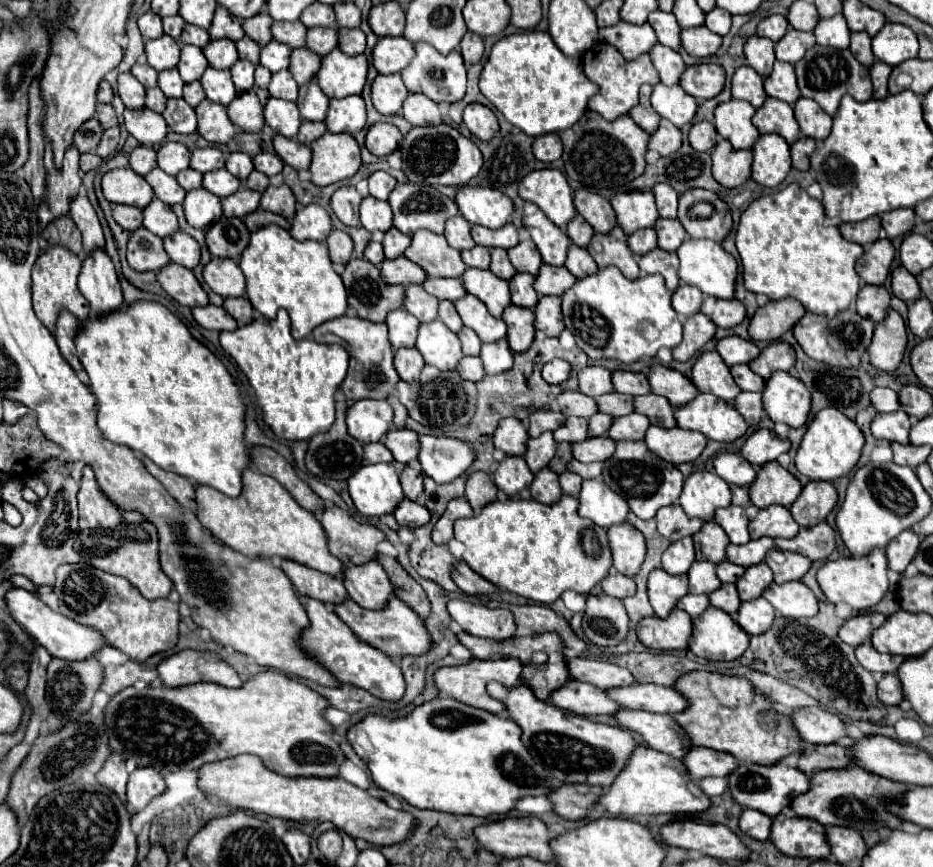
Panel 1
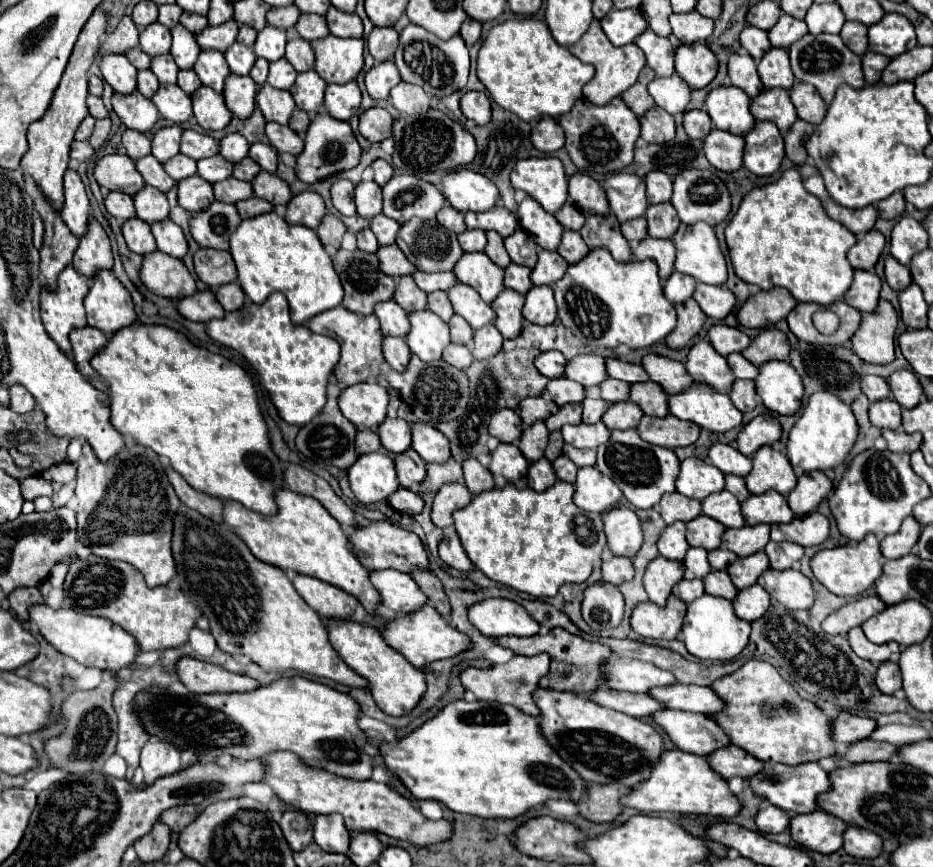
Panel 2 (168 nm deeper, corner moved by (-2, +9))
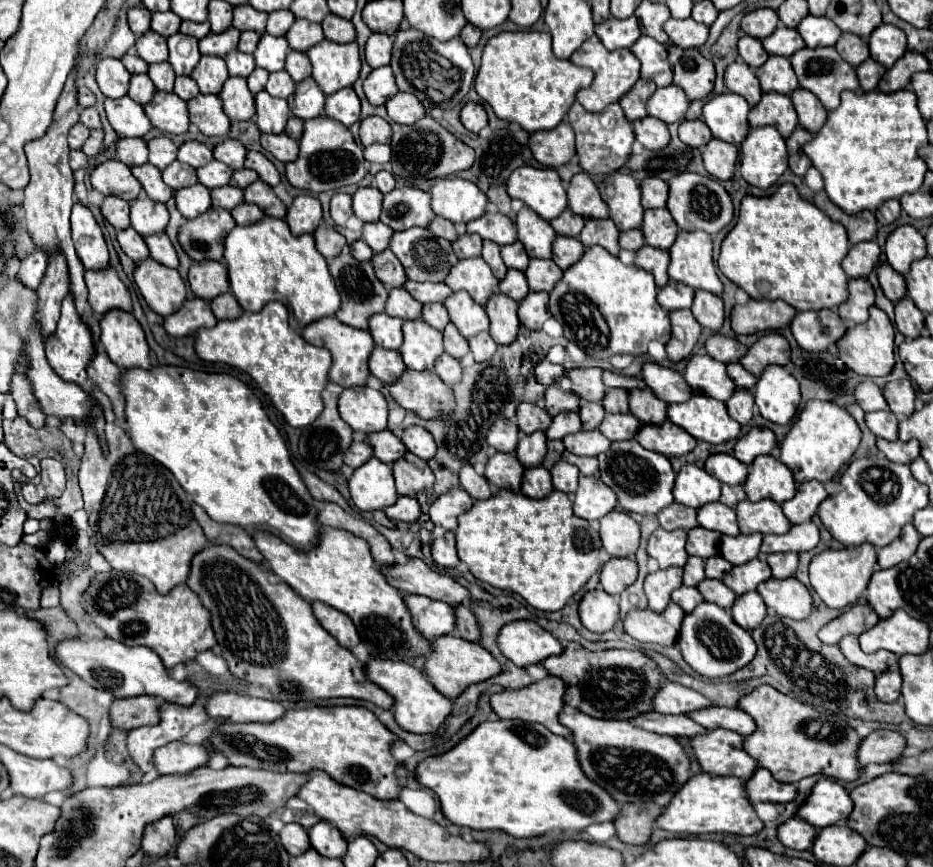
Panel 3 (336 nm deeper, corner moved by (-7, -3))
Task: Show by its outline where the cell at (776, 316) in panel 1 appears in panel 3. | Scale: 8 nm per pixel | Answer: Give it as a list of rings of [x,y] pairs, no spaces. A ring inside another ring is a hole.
[[[750,300],[746,306],[734,306],[730,322],[736,334],[770,332],[788,326],[796,310],[782,300]]]

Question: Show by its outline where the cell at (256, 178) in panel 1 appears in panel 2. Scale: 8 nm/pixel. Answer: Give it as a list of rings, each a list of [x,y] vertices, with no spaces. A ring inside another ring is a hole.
[[[243,158],[241,162],[235,164],[233,176],[235,176],[237,180],[247,180],[247,182],[251,182],[251,180],[257,176],[259,170],[261,170],[261,168],[259,168],[257,162],[253,162],[251,158]]]

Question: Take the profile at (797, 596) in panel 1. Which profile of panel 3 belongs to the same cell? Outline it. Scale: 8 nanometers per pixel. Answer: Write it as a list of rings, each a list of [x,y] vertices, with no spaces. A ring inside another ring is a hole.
[[[770,578],[758,586],[758,594],[764,598],[766,606],[774,608],[780,616],[804,620],[812,612],[812,596],[808,588],[796,578]]]

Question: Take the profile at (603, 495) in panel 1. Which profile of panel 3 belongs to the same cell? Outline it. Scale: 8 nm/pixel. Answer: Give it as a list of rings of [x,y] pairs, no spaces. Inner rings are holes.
[[[580,476],[578,490],[574,494],[574,514],[584,520],[600,520],[616,508],[618,500],[614,492],[600,482],[598,476]]]

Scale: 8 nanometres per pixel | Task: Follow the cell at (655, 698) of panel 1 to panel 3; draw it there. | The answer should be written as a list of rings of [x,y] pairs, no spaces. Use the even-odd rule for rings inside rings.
[[[708,706],[708,708],[694,710],[688,716],[704,728],[726,728],[726,730],[738,732],[742,736],[748,736],[754,730],[754,720],[740,708]]]

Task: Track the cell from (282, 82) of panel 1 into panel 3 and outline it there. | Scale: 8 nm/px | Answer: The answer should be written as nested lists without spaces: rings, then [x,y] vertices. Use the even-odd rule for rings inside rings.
[[[276,72],[276,74],[270,74],[270,80],[266,84],[266,92],[272,94],[272,96],[278,96],[278,98],[288,98],[294,94],[294,88],[296,88],[296,82],[290,78],[288,72]]]

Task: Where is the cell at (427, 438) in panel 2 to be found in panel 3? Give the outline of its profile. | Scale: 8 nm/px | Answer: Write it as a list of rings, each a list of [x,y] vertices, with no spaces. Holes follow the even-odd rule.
[[[420,426],[408,428],[408,430],[404,432],[404,436],[402,436],[402,442],[406,444],[408,452],[420,456],[420,458],[426,460],[426,462],[432,460],[432,458],[436,456],[436,450],[438,450],[434,438],[430,436],[430,432],[424,430],[424,428],[420,428]]]

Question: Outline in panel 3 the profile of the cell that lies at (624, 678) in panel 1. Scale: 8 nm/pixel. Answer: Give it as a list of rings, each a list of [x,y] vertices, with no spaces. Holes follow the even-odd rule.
[[[664,680],[658,686],[652,698],[652,710],[662,714],[688,714],[692,710],[706,708],[706,706],[710,706],[710,702],[706,702],[702,694],[668,680]]]

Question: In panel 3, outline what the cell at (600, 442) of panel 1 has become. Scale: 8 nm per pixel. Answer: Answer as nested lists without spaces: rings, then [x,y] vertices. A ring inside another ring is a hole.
[[[582,430],[566,436],[562,442],[566,450],[576,456],[598,456],[610,448],[610,440],[600,430],[594,430],[594,432]]]

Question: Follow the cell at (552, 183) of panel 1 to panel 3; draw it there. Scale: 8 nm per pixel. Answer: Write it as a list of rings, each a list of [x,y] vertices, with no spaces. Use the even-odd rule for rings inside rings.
[[[516,168],[508,180],[508,194],[522,200],[548,222],[558,218],[568,206],[566,190],[554,168]]]

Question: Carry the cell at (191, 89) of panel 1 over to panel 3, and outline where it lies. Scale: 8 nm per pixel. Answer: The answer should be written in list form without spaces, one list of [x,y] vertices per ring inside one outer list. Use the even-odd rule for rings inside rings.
[[[178,76],[178,78],[176,78],[176,84],[174,84],[174,92],[176,92],[182,100],[186,100],[186,102],[200,94],[198,84],[196,84],[190,76]]]

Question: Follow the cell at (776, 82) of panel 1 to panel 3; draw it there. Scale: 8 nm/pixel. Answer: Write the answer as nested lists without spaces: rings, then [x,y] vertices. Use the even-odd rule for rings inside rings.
[[[770,56],[766,64],[756,70],[756,78],[760,80],[762,92],[778,92],[788,96],[798,88],[792,64],[784,56]]]

